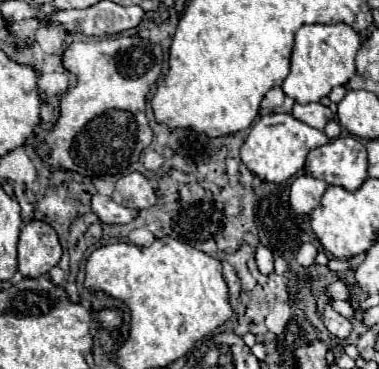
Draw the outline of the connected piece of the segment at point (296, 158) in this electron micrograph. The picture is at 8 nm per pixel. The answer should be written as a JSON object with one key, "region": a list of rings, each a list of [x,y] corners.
{"region":[[[268,113],[252,125],[250,135],[240,149],[240,157],[242,157],[242,163],[260,179],[272,181],[272,183],[284,183],[292,175],[304,169],[308,151],[322,147],[326,143],[328,143],[328,137],[322,131],[298,121],[290,113]]]}

